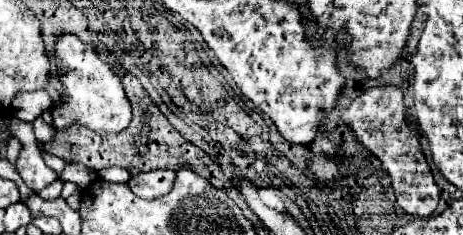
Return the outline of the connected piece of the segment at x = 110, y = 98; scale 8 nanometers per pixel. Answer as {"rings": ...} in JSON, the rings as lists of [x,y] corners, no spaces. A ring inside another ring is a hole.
{"rings":[[[63,36],[59,38],[55,46],[57,66],[63,74],[65,84],[65,96],[59,108],[53,108],[53,126],[57,130],[65,128],[73,120],[79,120],[81,124],[87,124],[89,128],[97,132],[119,132],[127,128],[131,120],[131,104],[123,92],[121,80],[111,70],[111,66],[103,60],[99,60],[93,46],[83,44],[75,36]]]}

